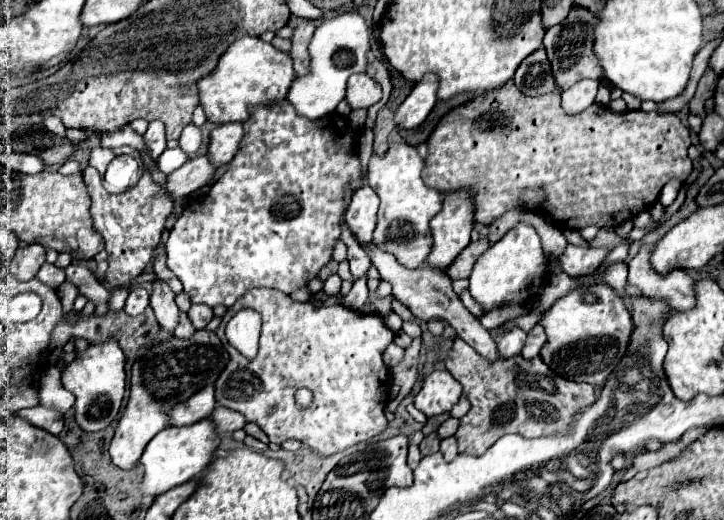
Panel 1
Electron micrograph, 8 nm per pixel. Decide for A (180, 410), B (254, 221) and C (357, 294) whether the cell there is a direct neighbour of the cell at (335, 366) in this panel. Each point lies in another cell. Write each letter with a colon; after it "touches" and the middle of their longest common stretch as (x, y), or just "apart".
A: touches (214, 394)
B: touches (259, 287)
C: touches (348, 307)

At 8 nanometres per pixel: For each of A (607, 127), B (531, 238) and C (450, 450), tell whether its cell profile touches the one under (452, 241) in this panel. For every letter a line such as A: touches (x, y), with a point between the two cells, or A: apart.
A: touches (472, 193)
B: apart
C: apart

